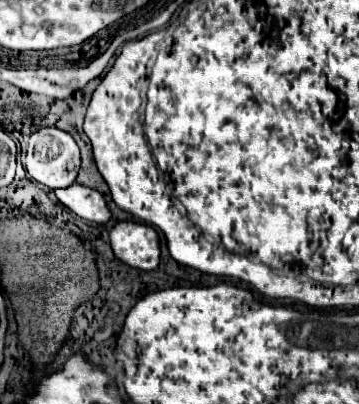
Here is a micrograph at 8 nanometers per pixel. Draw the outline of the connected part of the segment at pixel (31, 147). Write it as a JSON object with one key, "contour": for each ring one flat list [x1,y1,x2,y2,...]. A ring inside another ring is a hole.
{"contour":[[41,127,31,135,29,145,27,145,27,153,25,153,25,169,37,183,41,183,49,189,69,187,75,183,79,167,81,167,79,147,69,133,65,133,57,127]]}

